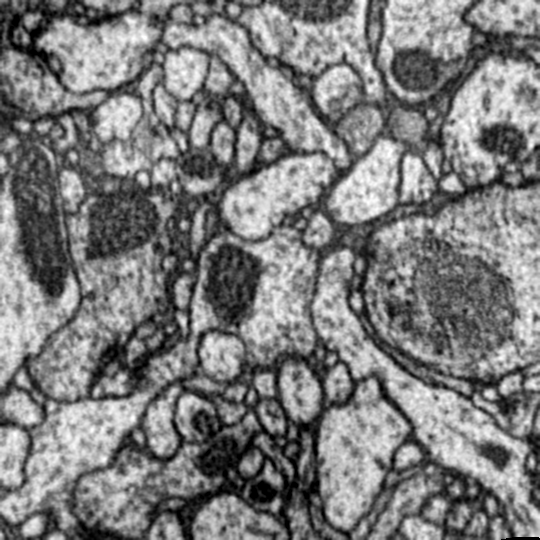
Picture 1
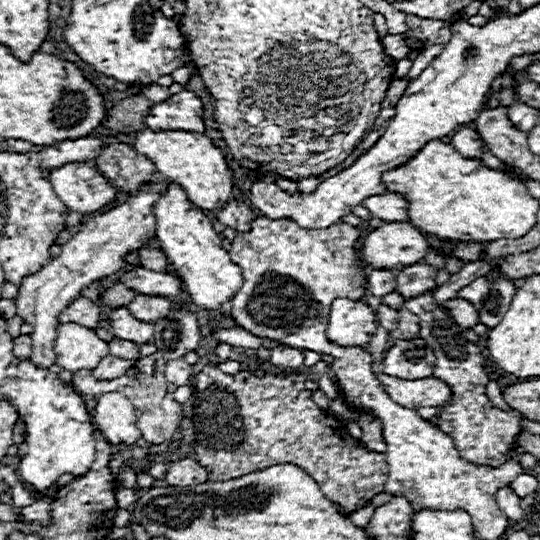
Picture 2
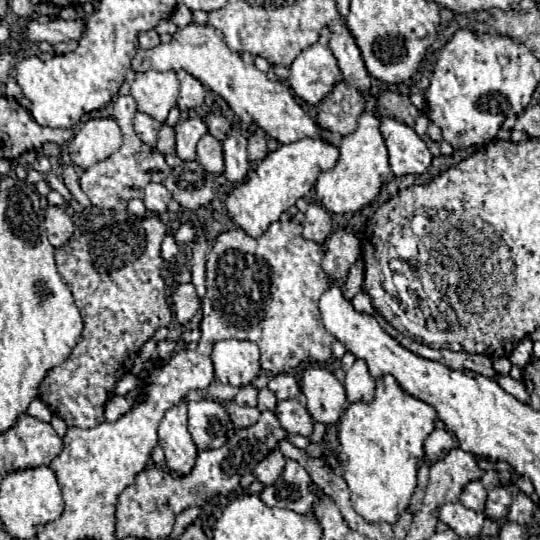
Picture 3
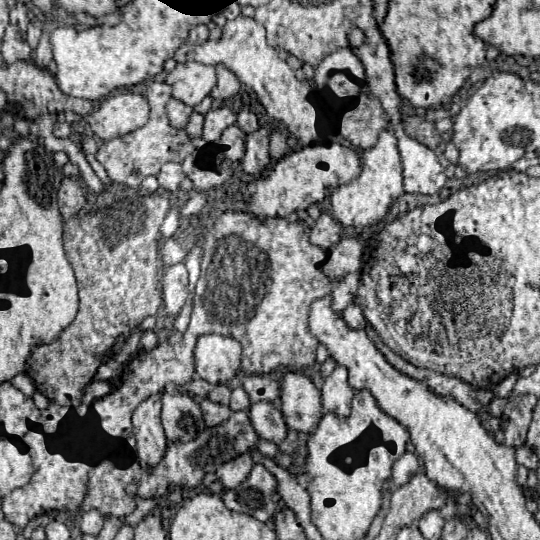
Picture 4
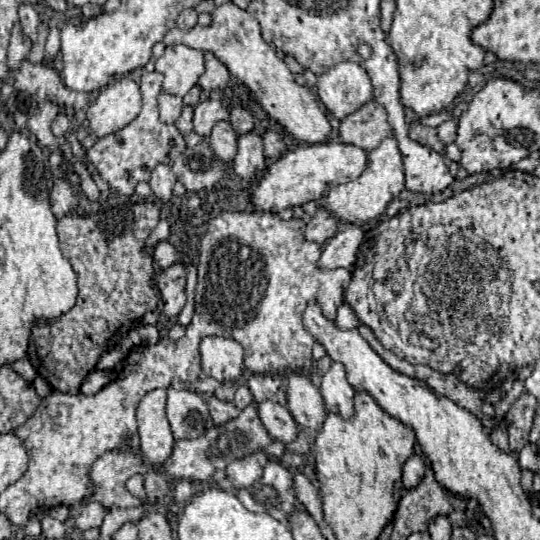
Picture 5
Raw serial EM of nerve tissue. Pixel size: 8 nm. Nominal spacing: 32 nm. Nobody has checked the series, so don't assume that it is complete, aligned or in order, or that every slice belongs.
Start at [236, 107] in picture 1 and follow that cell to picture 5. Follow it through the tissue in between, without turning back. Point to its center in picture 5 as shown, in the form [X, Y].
[241, 121]

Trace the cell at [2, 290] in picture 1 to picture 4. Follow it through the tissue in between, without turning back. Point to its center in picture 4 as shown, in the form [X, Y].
[37, 296]

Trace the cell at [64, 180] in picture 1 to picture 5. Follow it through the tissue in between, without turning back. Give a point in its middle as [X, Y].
[63, 199]

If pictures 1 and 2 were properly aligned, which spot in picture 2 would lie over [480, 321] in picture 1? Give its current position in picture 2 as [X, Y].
[325, 71]

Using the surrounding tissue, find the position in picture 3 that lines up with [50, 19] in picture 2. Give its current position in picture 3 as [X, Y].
[473, 11]

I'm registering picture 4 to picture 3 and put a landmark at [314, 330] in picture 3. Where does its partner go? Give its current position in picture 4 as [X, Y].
[299, 331]

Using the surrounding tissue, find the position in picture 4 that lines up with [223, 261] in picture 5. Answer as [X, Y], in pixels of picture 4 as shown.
[227, 256]

